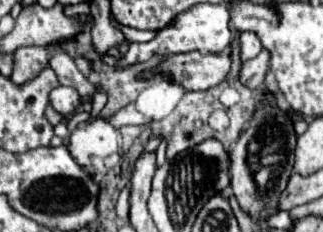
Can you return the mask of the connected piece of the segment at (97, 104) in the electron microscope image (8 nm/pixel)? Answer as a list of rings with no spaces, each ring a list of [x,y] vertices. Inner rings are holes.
[[[100,85],[96,86],[96,92],[92,98],[91,114],[96,118],[107,103],[108,97]]]

